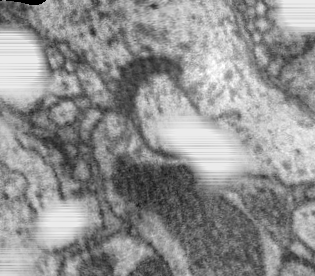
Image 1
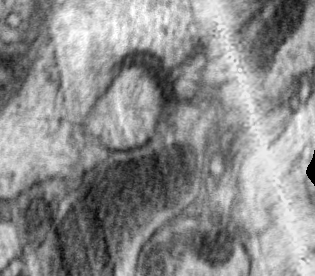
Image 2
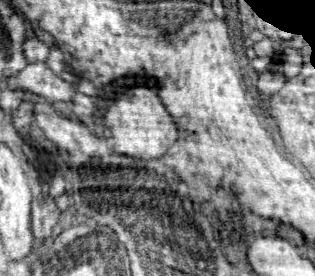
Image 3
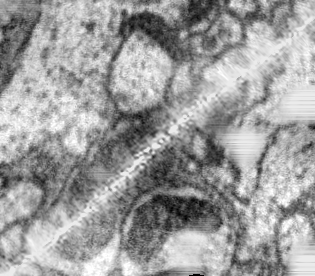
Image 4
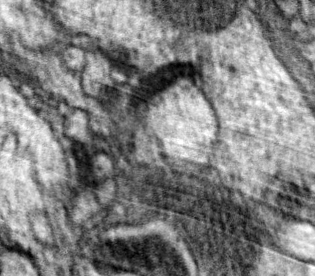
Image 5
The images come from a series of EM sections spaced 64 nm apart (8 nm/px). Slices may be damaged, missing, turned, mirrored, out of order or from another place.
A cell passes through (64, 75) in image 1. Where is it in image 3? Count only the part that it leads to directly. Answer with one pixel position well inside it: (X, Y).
(37, 76)

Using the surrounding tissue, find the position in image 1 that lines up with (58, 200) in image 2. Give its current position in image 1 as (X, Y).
(242, 195)

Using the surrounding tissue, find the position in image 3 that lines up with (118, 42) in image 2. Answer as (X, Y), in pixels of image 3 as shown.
(167, 62)

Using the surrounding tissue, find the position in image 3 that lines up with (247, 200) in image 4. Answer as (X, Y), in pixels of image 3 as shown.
(11, 254)

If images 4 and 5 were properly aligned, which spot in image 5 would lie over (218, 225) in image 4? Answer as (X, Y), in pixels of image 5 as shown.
(96, 268)

